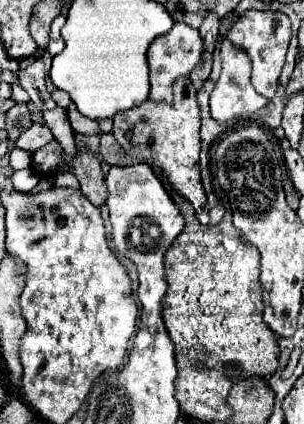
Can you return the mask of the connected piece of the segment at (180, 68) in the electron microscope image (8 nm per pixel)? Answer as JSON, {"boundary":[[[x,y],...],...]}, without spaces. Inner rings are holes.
{"boundary":[[[175,23],[173,29],[167,35],[161,35],[159,41],[155,41],[149,47],[149,69],[151,69],[151,93],[149,97],[155,101],[171,101],[171,83],[179,75],[189,75],[191,69],[199,63],[203,51],[203,43],[199,37],[199,31],[193,27],[187,27],[185,23]]]}

